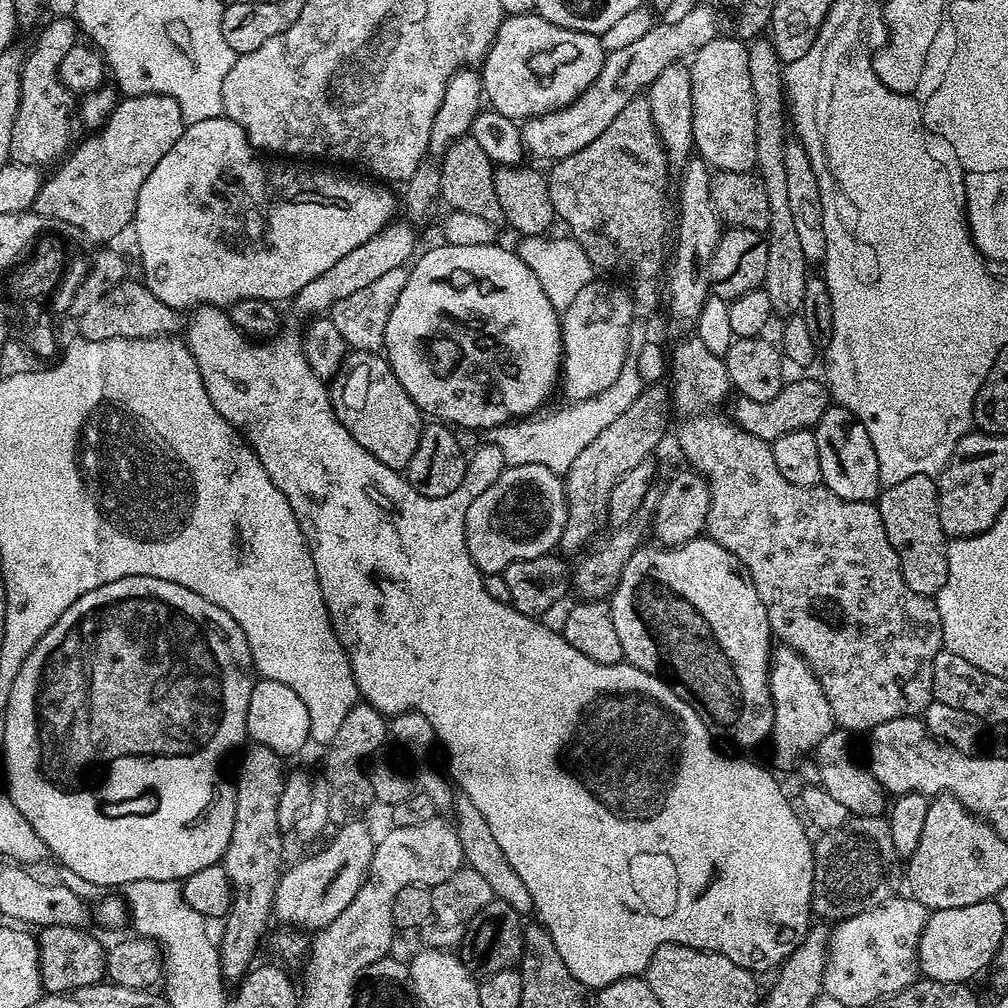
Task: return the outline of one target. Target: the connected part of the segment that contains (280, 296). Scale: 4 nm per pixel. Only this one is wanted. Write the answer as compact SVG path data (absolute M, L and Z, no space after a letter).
M222 115L218 118L206 118L206 122L194 122L187 125L184 133L166 150L162 162L150 170L150 178L142 182L142 190L138 190L138 202L136 203L136 214L134 217L134 229L136 228L136 244L140 247L140 264L144 267L142 283L166 306L177 310L195 309L197 306L231 306L239 300L276 300L291 301L310 282L320 279L322 274L330 270L338 262L338 258L346 258L350 250L362 246L372 236L376 236L393 223L398 210L398 196L391 192L391 187L380 182L367 184L364 180L355 180L352 176L343 176L340 172L327 172L327 167L307 168L304 162L289 162L284 158L265 158L257 149L253 148L248 141L248 134L242 130L233 120Z

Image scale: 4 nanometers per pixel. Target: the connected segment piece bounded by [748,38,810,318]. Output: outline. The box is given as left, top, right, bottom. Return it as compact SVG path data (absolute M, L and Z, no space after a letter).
M756 38L748 44L750 62L750 86L754 86L756 103L756 167L758 179L766 190L766 202L770 202L770 222L766 229L768 249L766 250L766 278L762 285L766 294L770 294L770 306L777 317L787 318L799 313L802 306L802 294L806 294L806 282L810 275L809 261L804 259L798 234L794 230L794 214L790 214L790 202L786 195L786 162L784 161L784 124L786 128L786 76L782 71L782 61L776 54L771 39Z

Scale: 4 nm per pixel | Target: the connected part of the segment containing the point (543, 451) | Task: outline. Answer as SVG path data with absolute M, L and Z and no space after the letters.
M630 354L622 364L618 378L614 379L606 390L585 400L569 403L569 408L562 408L550 416L540 414L535 418L525 418L487 429L487 443L498 447L507 467L540 465L562 476L568 472L578 454L586 446L590 446L590 442L594 442L594 438L598 438L598 434L602 434L602 430L606 430L606 426L610 426L614 418L619 418L634 403L634 398L642 394L644 387L645 382L638 374L638 360L634 354Z

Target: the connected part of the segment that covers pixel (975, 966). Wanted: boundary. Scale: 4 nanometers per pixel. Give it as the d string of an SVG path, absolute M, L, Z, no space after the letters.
M995 899L974 902L974 906L958 906L950 910L935 910L929 915L926 926L918 942L918 958L920 972L927 979L937 980L943 984L963 984L972 982L980 971L987 969L995 961L996 951L1006 934L1006 925L1003 922L1002 910Z

